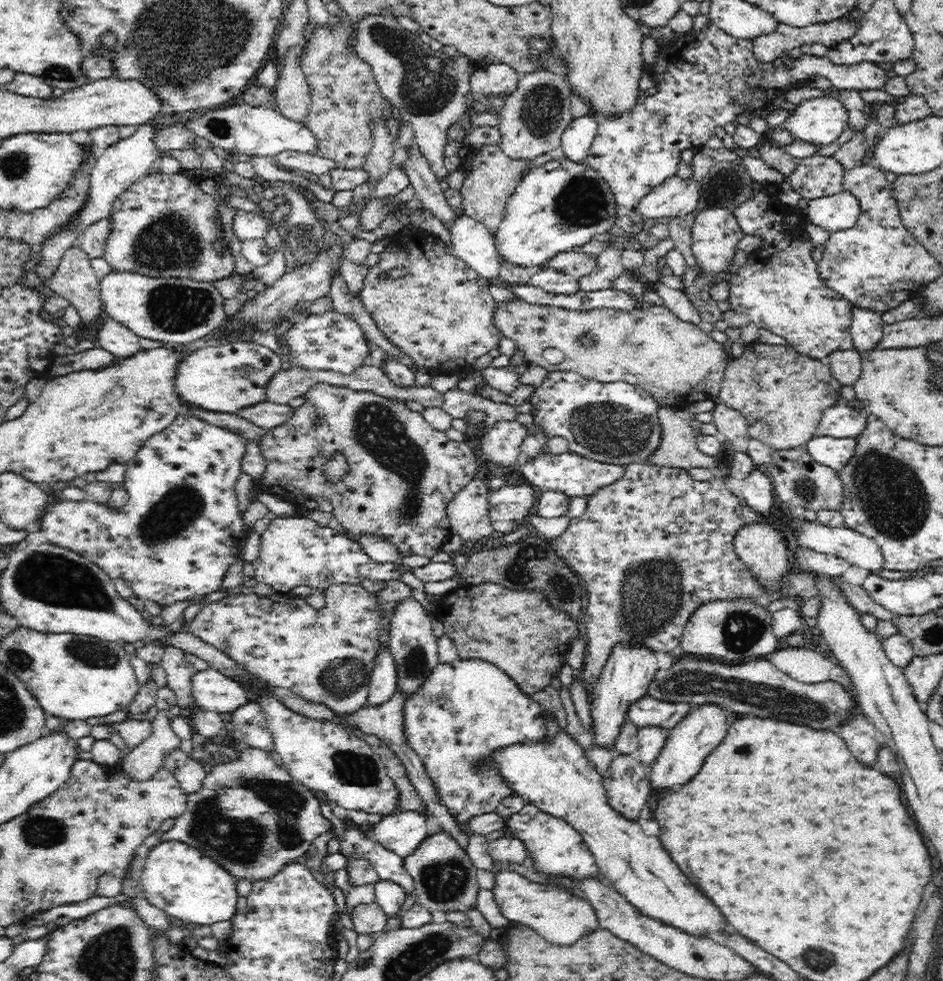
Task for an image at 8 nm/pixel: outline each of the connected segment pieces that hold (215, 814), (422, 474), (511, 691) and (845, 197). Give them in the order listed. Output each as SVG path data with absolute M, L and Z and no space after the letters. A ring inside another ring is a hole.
M243 750L236 760L214 764L206 773L198 791L187 794L187 807L174 827L162 835L162 840L176 840L190 845L212 858L234 881L252 880L253 884L269 881L286 865L307 854L318 836L333 830L333 824L322 815L320 799L302 782L290 777L284 766L277 766L269 754L258 750Z
M318 382L310 387L310 390L305 394L301 403L295 408L294 418L288 424L268 430L268 434L262 440L259 440L257 444L260 446L260 454L264 458L264 473L261 478L252 478L253 489L254 486L258 486L259 489L255 490L259 490L262 493L267 492L268 494L278 495L289 503L298 502L301 505L308 505L309 508L313 508L316 514L320 516L330 512L350 532L375 532L376 534L381 534L390 542L396 544L403 556L416 554L431 558L440 551L442 540L445 536L452 533L450 521L445 515L448 500L456 492L462 490L469 482L476 481L481 476L479 460L474 455L472 448L468 447L464 440L452 441L448 439L444 432L434 430L434 427L423 420L423 416L420 413L412 412L404 402L386 396L380 396L372 391L356 391L324 382ZM336 454L344 457L344 461L346 461L346 474L338 476L338 480L331 480L325 466L333 460Z
M458 658L452 662L439 662L422 678L422 684L408 692L404 698L402 729L406 743L419 756L434 786L436 801L446 809L446 813L466 837L465 849L477 869L490 872L496 862L489 853L489 842L485 835L474 832L470 824L482 814L497 813L502 800L515 794L514 787L508 783L496 763L496 754L504 752L512 745L542 743L547 734L548 720L557 721L552 710L544 708L532 699L532 695L523 692L522 687L506 671L481 658Z
M848 191L809 200L803 215L804 221L834 233L854 226L860 214L858 199Z

